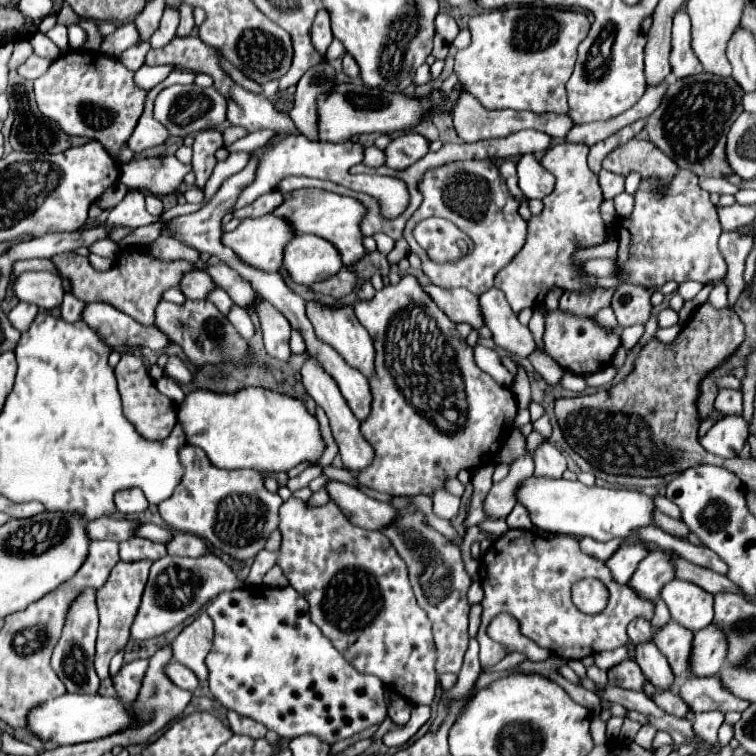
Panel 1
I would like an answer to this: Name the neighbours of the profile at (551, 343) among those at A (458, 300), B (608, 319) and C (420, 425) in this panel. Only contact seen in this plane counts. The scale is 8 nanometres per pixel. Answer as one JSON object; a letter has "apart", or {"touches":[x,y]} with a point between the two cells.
{"A":"apart","B":{"touches":[604,325]},"C":"apart"}

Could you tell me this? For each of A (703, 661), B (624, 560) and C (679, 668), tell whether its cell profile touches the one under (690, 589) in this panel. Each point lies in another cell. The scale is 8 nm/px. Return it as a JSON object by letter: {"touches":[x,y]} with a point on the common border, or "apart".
{"A":{"touches":[702,627]},"B":"apart","C":{"touches":[682,625]}}

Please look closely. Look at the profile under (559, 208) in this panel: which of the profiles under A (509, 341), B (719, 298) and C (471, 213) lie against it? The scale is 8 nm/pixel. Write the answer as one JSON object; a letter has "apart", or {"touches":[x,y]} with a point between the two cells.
{"A":{"touches":[506,299]},"B":"apart","C":{"touches":[513,256]}}

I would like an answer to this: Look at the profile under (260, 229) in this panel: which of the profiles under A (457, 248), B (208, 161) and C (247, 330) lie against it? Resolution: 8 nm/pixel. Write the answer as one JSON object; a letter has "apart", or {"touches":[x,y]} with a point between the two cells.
{"A":"apart","B":"apart","C":"apart"}

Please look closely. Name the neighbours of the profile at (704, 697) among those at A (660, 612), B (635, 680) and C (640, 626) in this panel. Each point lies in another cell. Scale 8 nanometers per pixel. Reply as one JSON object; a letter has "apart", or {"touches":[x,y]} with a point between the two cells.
{"A":"apart","B":"apart","C":"apart"}

